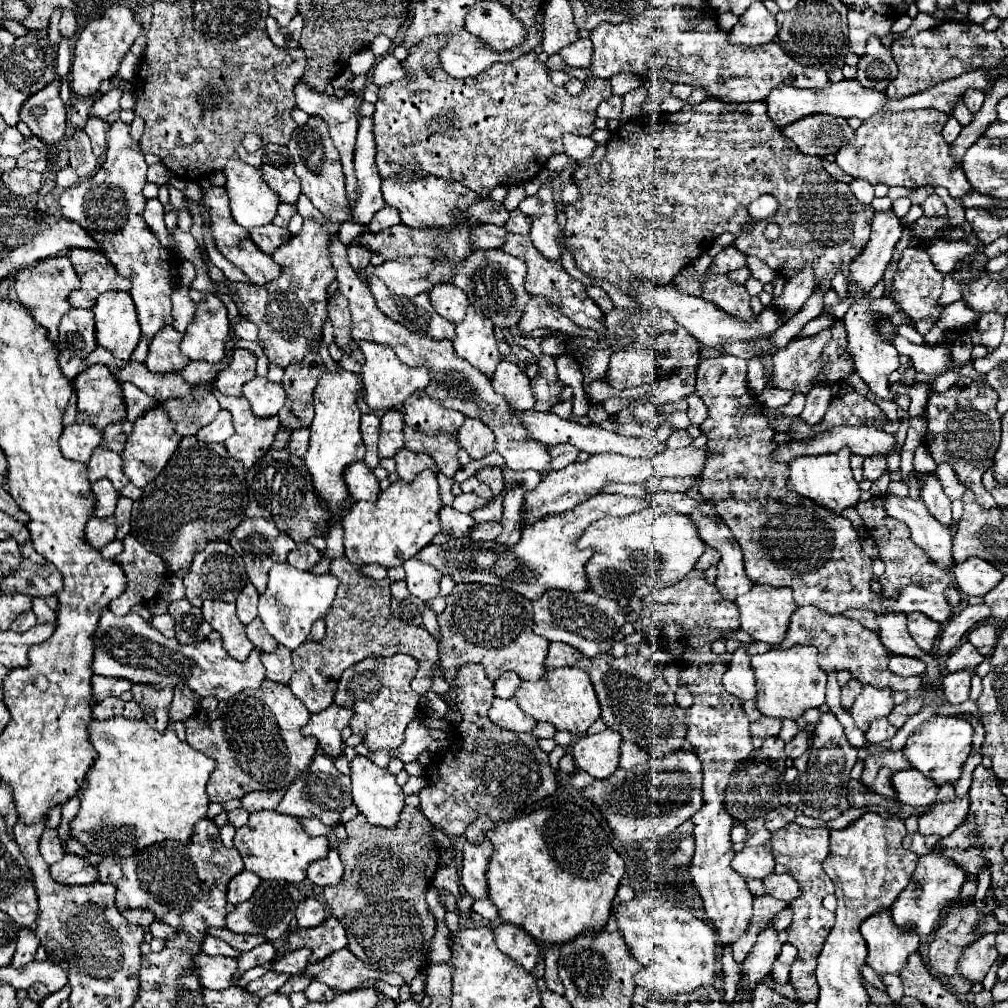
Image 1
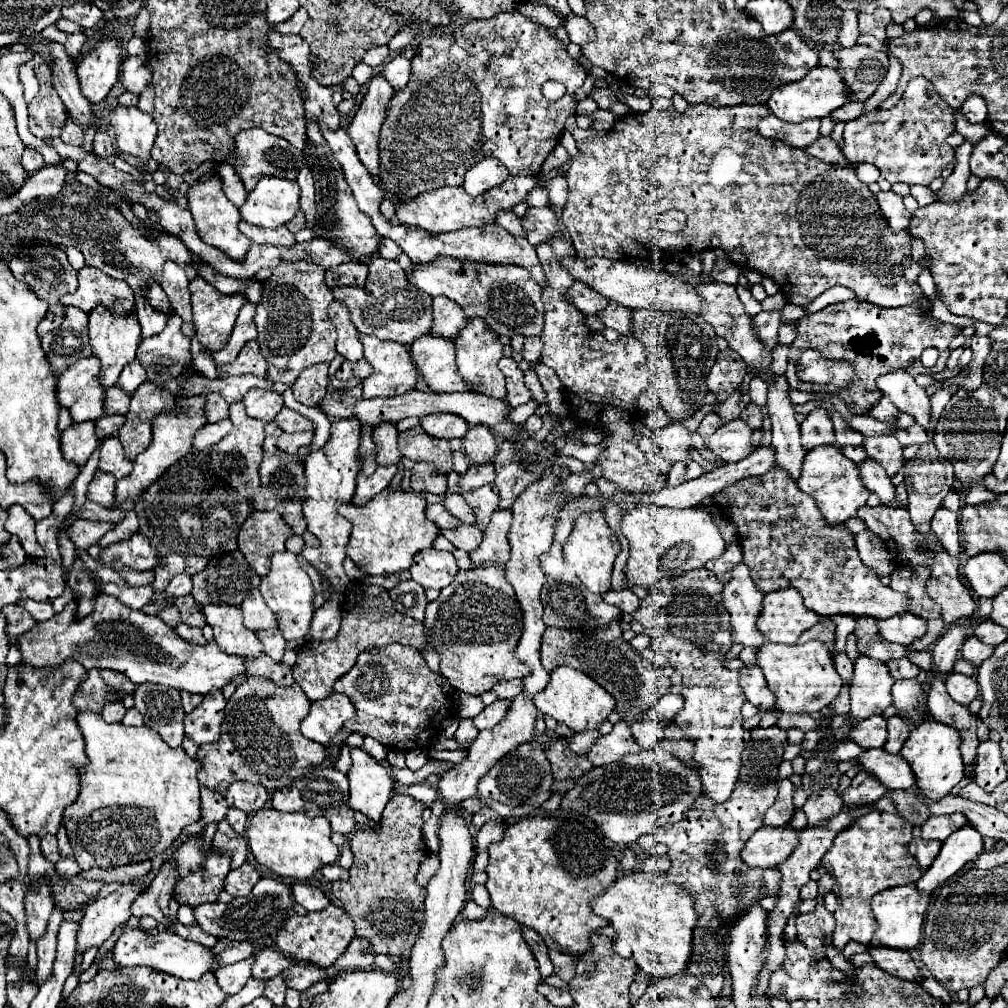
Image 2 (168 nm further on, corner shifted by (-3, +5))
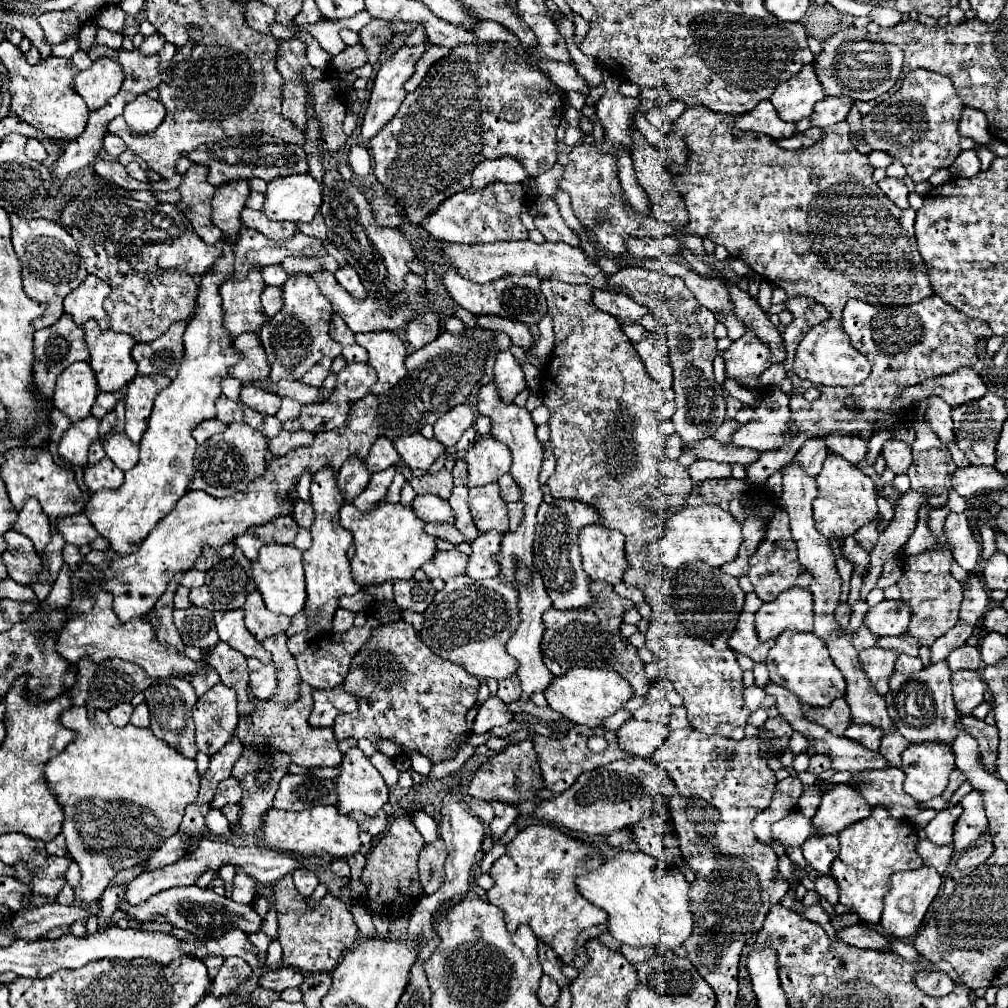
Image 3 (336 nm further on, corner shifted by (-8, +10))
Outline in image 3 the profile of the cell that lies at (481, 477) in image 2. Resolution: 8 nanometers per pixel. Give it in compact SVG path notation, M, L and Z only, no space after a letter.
M462 458L456 460L452 476L454 476L454 486L468 486L468 464L466 464L466 460L462 460Z

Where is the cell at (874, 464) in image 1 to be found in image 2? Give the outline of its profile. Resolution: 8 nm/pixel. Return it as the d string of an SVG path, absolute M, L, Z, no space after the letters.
M881 435L881 437L867 437L863 441L863 449L865 453L877 461L889 477L897 475L897 471L903 467L905 457L901 451L901 445L897 441L897 437L893 435Z

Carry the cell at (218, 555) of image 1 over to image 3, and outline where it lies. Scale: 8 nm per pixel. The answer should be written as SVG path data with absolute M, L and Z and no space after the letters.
M236 548L234 556L214 564L206 572L206 582L190 590L194 606L208 610L236 610L246 602L248 592L256 590L252 562Z

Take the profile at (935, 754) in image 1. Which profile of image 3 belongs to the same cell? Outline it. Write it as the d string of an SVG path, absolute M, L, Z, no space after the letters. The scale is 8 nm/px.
M944 742L910 744L904 750L900 768L906 774L904 792L916 802L928 802L946 790L948 778L956 768L954 750Z

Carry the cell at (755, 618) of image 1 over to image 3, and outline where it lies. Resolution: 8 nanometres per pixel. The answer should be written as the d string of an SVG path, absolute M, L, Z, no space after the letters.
M790 588L788 592L778 594L772 602L762 604L756 612L756 634L760 640L772 640L788 628L812 632L812 620L814 610L810 590Z

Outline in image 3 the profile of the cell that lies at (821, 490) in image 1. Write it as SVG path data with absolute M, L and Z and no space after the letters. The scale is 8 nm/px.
M834 452L828 454L820 474L816 476L816 482L818 482L818 496L814 504L814 520L816 520L816 530L826 538L832 536L848 538L878 514L876 486L872 478L860 472L858 468L852 468L852 464L848 464L840 454Z

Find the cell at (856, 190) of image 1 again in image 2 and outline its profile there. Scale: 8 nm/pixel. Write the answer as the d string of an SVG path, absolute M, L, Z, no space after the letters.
M861 163L857 167L857 175L865 185L869 185L869 183L879 179L879 169L875 169L875 165L871 165L871 163Z

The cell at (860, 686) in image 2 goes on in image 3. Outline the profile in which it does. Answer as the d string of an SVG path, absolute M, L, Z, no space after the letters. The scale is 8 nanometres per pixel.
M866 648L860 652L860 664L864 674L868 676L870 684L880 696L886 696L890 690L890 676L894 672L896 652L882 650L882 648Z

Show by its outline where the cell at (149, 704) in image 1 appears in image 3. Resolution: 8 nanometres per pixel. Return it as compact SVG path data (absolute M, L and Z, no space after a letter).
M186 678L156 680L152 686L148 686L144 690L144 702L148 704L150 716L152 716L150 730L188 758L194 758L198 752L198 748L194 744L194 722L192 722L192 706L196 700L198 698L192 692L192 686Z

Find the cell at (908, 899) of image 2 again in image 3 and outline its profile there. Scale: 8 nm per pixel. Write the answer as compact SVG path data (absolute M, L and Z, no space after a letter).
M922 866L918 870L910 870L910 872L896 872L890 878L890 890L884 896L884 910L882 910L882 920L880 920L884 932L890 938L898 938L898 940L916 936L918 928L922 926L922 920L924 920L924 914L926 914L930 902L934 900L934 896L940 890L940 884L942 884L940 874L928 866Z

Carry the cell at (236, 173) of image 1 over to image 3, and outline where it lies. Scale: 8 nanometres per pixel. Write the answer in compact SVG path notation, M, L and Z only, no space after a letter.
M308 174L278 176L268 182L264 214L268 220L308 222L320 208L320 182Z

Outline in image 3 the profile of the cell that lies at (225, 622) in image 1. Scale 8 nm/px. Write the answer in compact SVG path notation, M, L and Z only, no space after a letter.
M228 610L228 612L214 612L214 624L222 642L230 648L242 652L244 656L258 658L262 662L270 662L268 650L248 632L244 624L244 610Z

